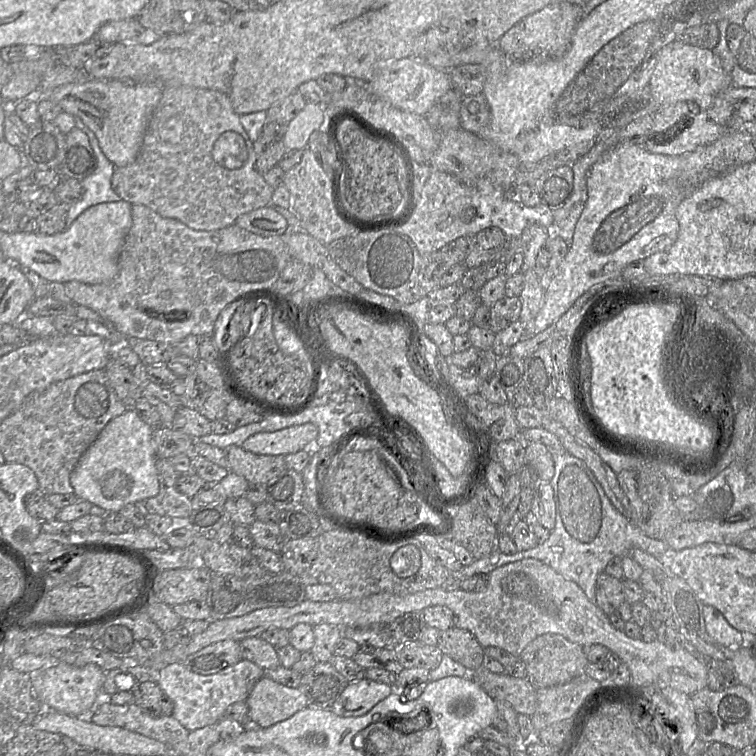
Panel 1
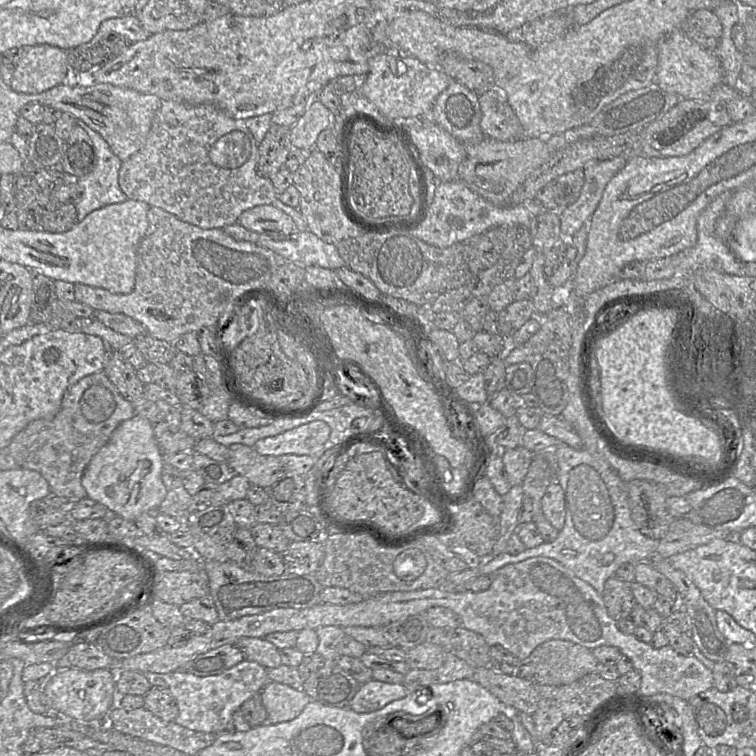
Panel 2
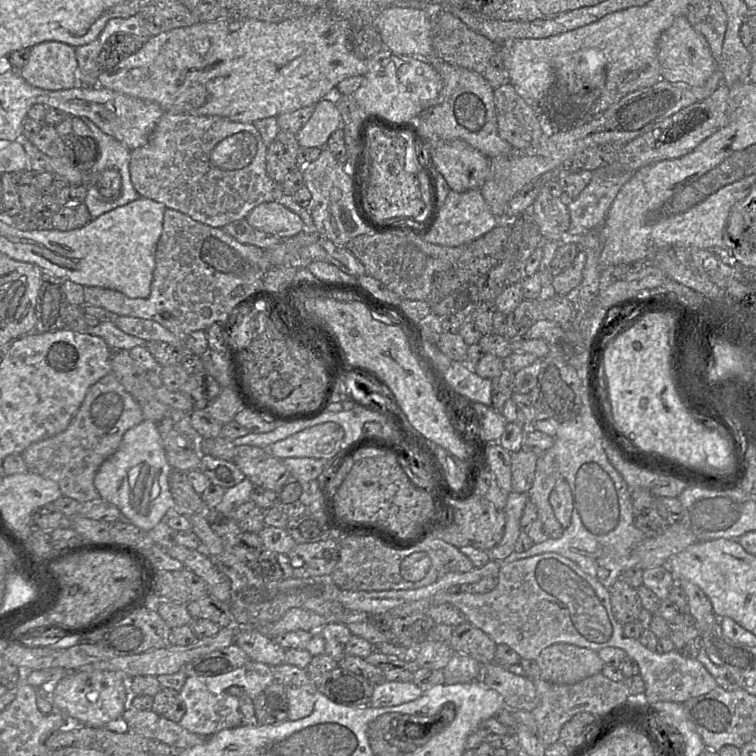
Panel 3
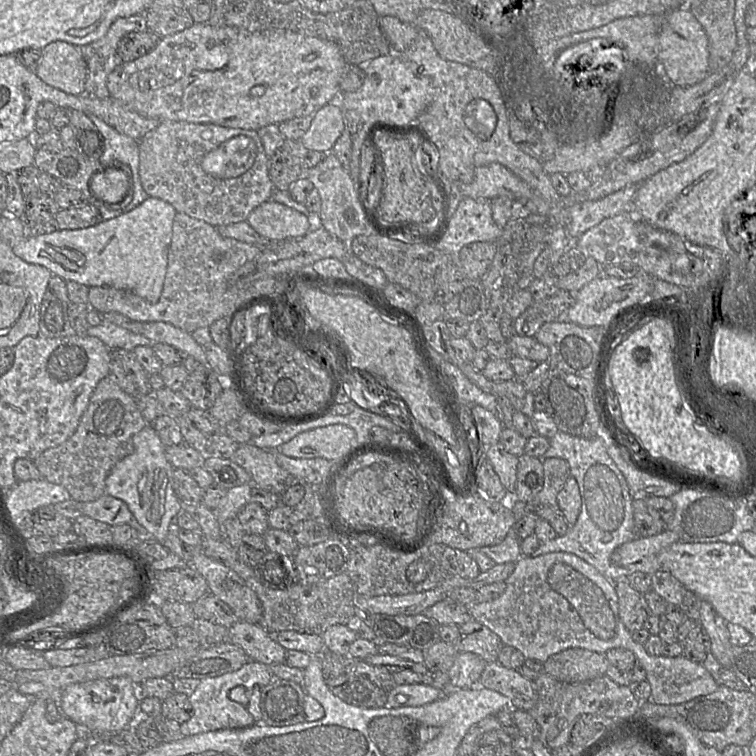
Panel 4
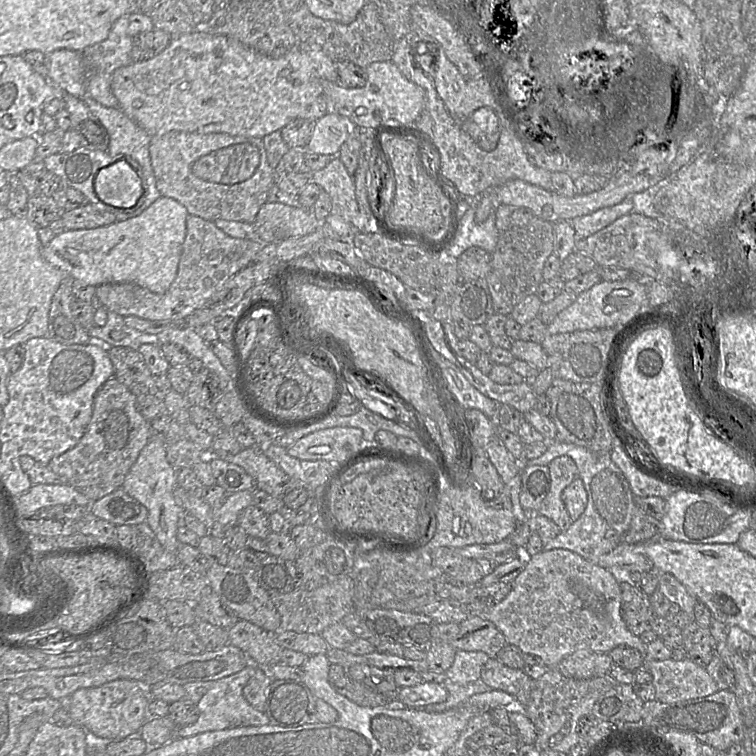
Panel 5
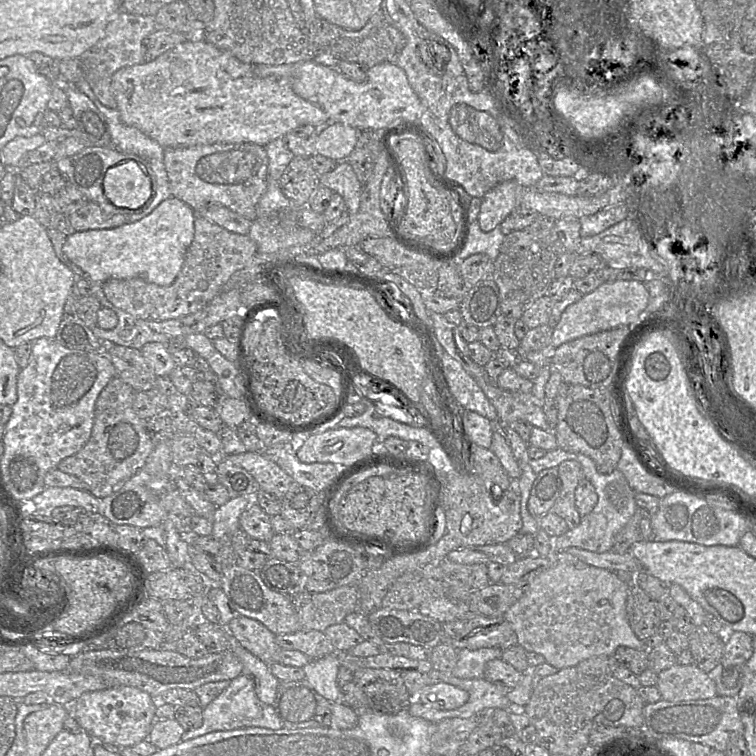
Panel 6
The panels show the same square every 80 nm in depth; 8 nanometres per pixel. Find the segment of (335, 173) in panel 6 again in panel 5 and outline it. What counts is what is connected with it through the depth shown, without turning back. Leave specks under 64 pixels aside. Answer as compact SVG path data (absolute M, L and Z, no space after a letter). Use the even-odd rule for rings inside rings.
M338 155L333 156L324 168L313 172L311 181L318 184L331 198L331 211L321 222L326 222L338 236L338 239L351 239L354 234L352 220L358 214L359 205L356 199L353 176L347 171Z

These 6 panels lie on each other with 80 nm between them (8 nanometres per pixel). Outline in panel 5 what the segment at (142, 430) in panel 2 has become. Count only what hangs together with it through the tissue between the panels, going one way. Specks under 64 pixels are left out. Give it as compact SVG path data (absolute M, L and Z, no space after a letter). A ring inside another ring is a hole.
M153 437L141 450L122 484L122 489L147 509L147 523L158 542L168 551L176 552L179 547L178 528L182 525L183 509L175 499L177 469L167 459L167 444Z

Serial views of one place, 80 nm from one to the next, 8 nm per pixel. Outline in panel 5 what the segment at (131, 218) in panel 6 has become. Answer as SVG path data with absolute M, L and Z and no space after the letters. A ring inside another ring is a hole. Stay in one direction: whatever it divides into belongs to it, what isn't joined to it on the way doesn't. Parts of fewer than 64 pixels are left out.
M85 93L83 98L81 98L85 104L89 107L90 111L94 116L96 116L103 126L106 128L109 135L109 145L107 152L110 156L117 157L130 157L140 165L142 172L142 179L144 182L145 195L139 201L139 203L130 209L124 209L123 212L114 214L116 216L117 222L125 221L127 219L133 218L140 215L145 209L147 209L153 202L161 197L161 193L156 187L155 175L153 172L153 167L151 164L151 158L149 153L149 146L152 136L148 134L144 129L142 129L137 123L132 119L127 117L123 111L118 108L109 108L101 105L95 101L88 93Z

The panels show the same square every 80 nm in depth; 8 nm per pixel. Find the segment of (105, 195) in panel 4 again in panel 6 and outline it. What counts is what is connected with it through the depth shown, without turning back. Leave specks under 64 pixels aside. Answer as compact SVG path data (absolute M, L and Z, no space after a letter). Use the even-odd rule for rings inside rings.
M124 161L106 171L103 189L115 206L136 210L153 198L156 176L148 163Z

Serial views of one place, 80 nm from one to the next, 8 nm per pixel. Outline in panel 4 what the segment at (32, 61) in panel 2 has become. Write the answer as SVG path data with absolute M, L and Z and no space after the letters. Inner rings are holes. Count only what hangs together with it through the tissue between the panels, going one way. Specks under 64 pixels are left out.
M55 41L41 50L35 74L47 85L67 94L85 93L87 65L81 47Z

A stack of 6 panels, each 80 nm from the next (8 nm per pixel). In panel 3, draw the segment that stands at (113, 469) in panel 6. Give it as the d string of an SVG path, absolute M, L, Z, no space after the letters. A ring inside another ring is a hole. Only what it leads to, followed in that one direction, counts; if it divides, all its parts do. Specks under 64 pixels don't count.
M109 373L88 389L76 415L63 432L32 443L21 456L28 472L56 482L63 496L75 499L79 503L87 502L99 497L94 486L94 477L101 464L117 451L125 432L143 420L141 404L126 391L113 373Z

